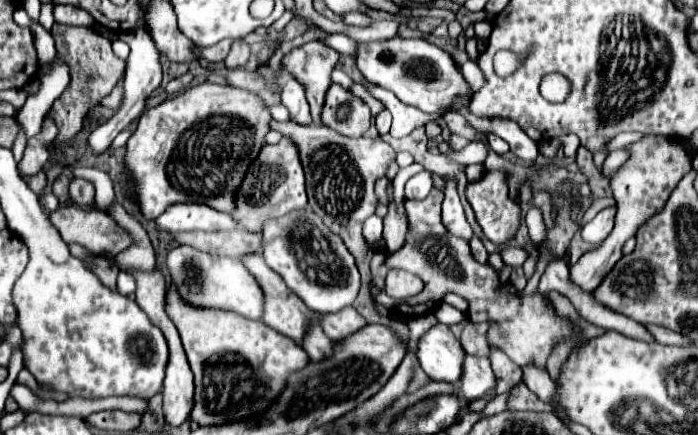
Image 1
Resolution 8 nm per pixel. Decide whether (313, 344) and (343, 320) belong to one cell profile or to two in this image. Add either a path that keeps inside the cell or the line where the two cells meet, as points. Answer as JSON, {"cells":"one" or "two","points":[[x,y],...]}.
{"cells":"two","points":[[321,316],[320,324],[321,328],[323,329],[323,332],[330,339],[332,339],[332,341],[335,342]]}

